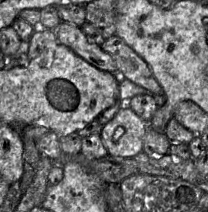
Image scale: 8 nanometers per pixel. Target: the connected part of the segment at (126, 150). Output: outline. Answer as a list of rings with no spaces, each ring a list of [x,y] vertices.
[[[129,105],[122,106],[100,133],[108,155],[134,158],[143,151],[149,124],[141,119]]]

